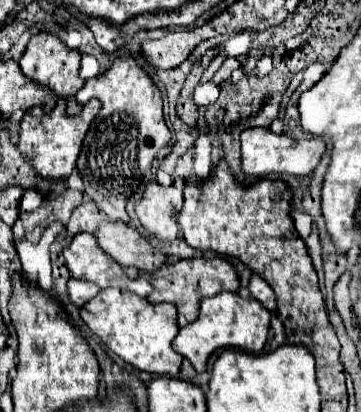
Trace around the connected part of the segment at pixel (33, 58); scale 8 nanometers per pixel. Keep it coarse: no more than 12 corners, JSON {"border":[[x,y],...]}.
{"border":[[47,33],[33,35],[19,67],[23,75],[67,101],[75,93],[81,53]]}

